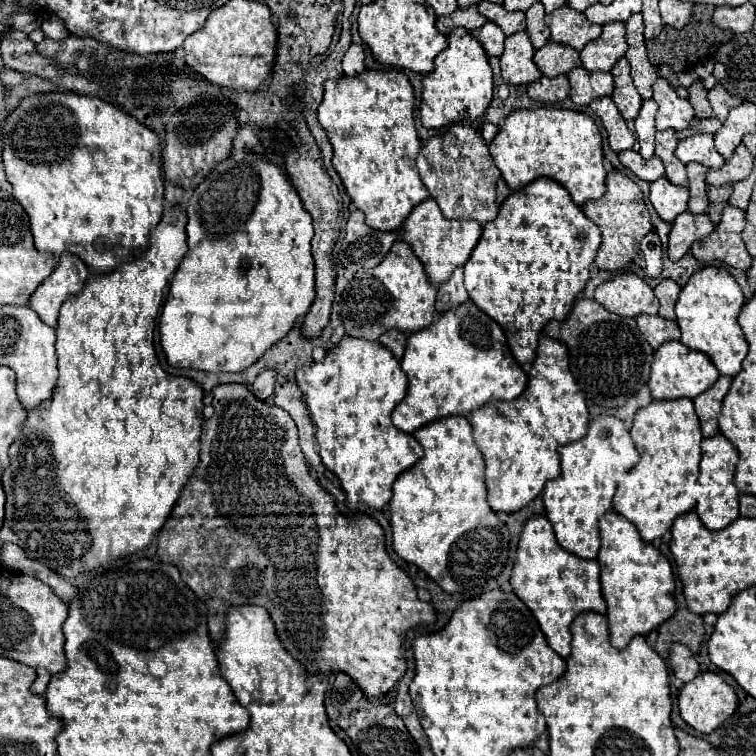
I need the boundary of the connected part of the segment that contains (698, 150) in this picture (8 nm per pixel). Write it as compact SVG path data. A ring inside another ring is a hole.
M692 135L678 143L676 157L682 163L702 163L708 169L720 169L724 165L724 157L714 147L712 135Z

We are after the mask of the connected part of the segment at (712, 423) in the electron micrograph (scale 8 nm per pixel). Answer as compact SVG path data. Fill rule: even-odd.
M722 375L708 391L704 391L700 397L694 399L696 415L700 419L704 437L712 437L718 433L718 415L722 409L722 399L730 389L730 383L732 383L732 377Z

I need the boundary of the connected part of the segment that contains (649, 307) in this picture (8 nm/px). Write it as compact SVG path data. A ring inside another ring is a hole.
M622 273L596 287L594 299L620 317L638 317L642 313L656 315L658 299L650 285L634 273Z

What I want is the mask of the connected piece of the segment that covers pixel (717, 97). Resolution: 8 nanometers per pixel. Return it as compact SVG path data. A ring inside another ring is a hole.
M716 83L710 91L708 91L708 99L710 99L710 105L714 109L714 115L720 119L720 121L726 121L728 117L728 111L732 107L738 107L742 103L740 97L736 95L730 95L720 83Z

